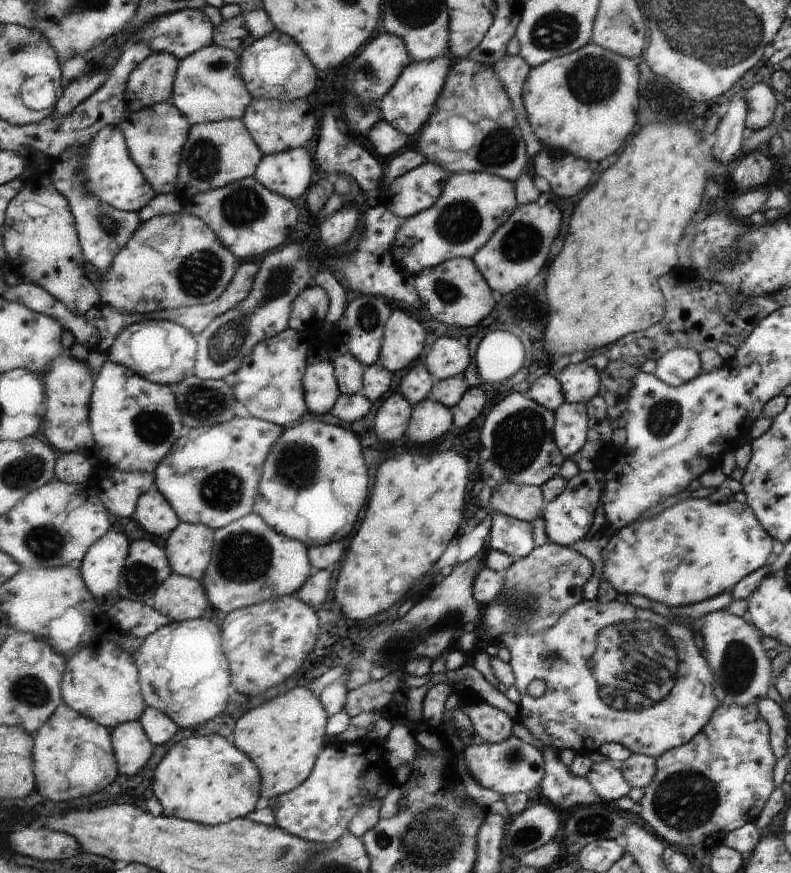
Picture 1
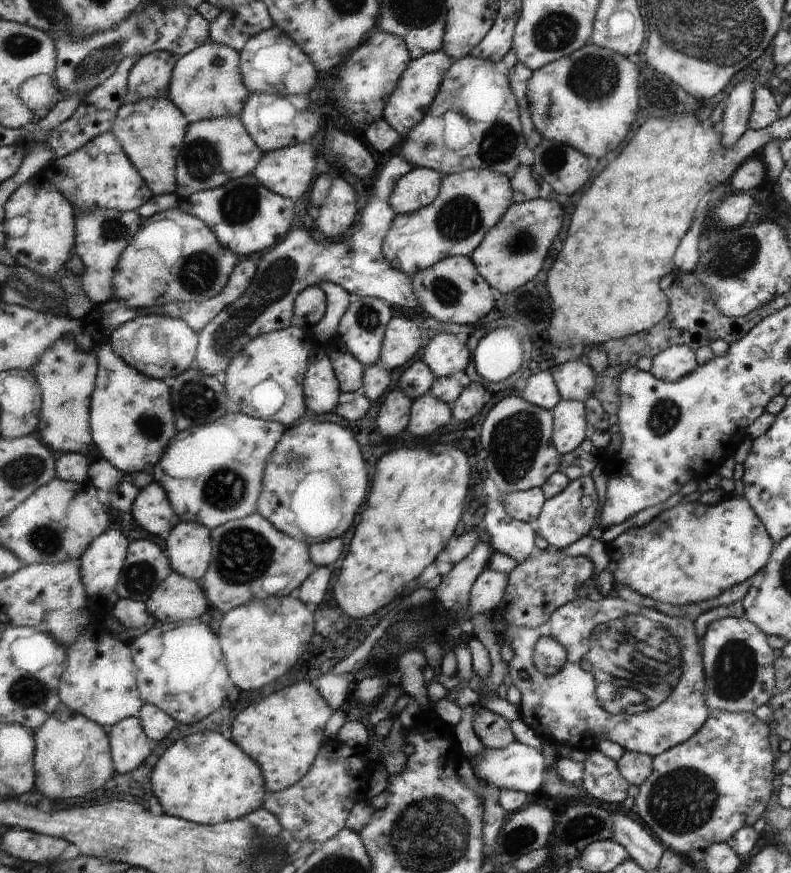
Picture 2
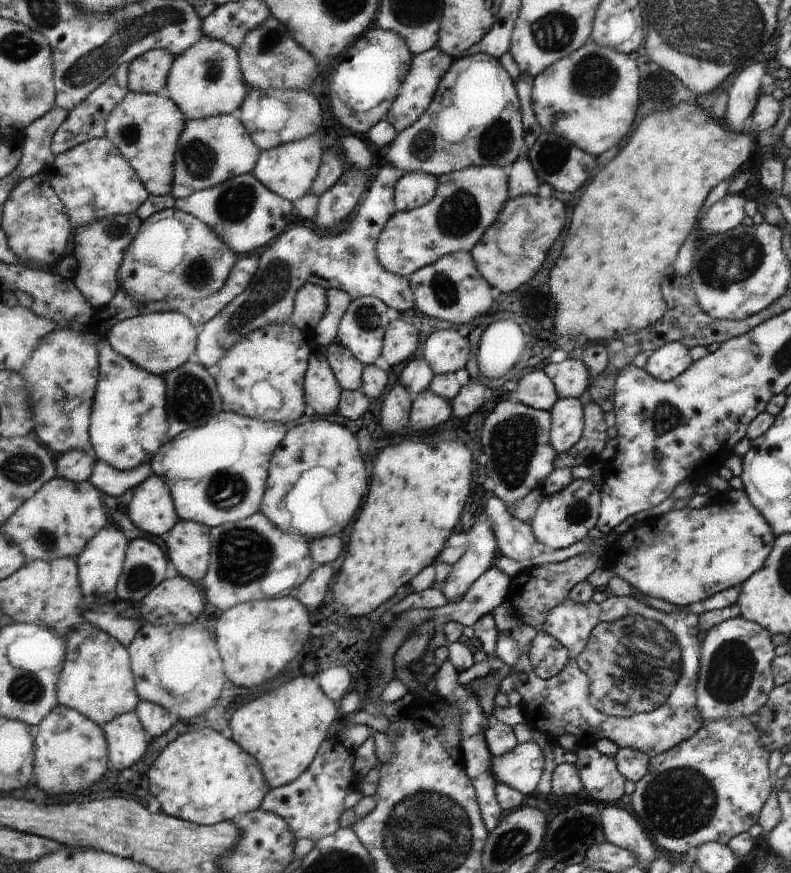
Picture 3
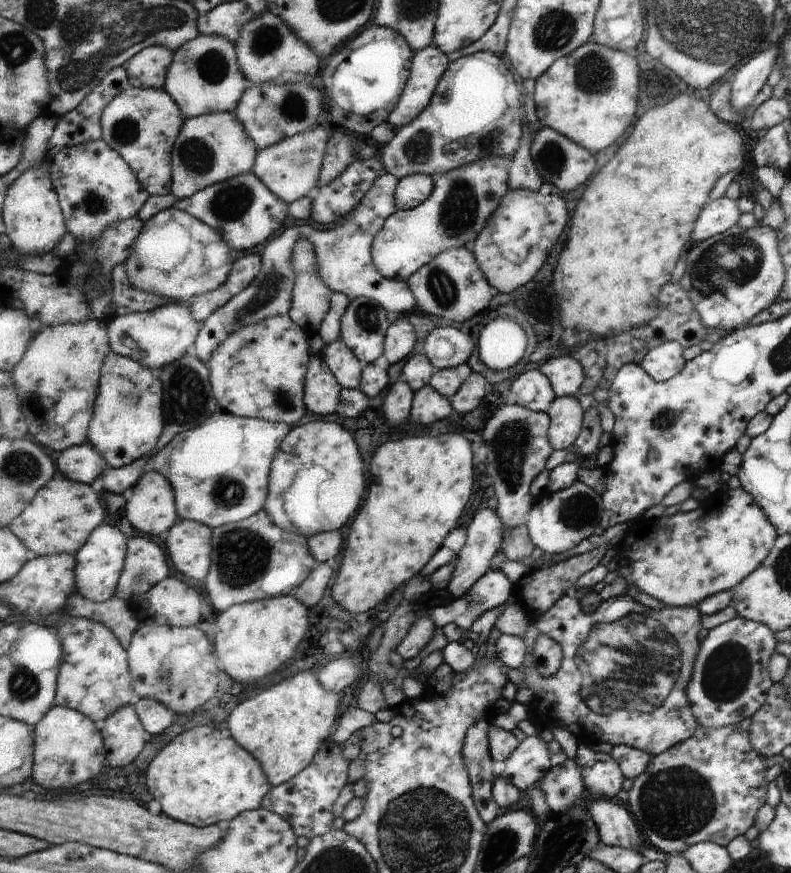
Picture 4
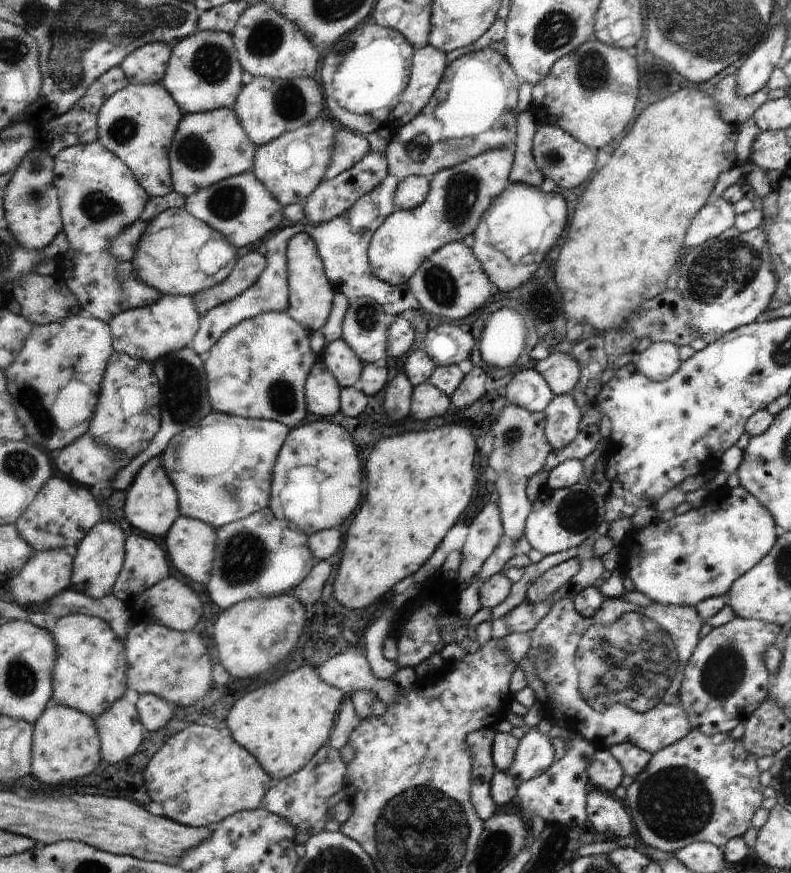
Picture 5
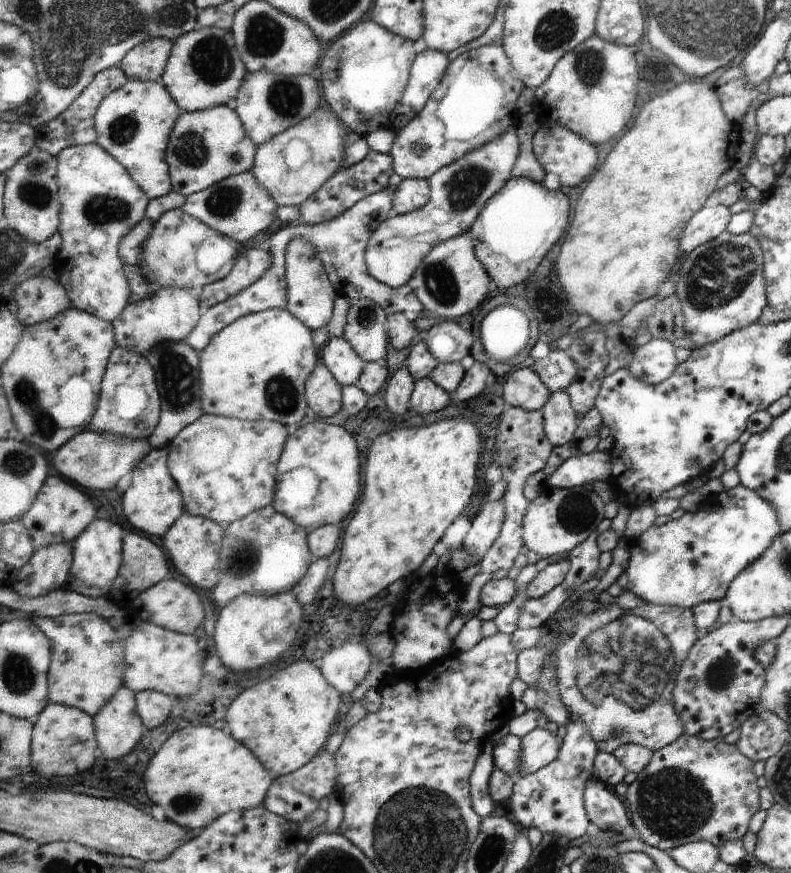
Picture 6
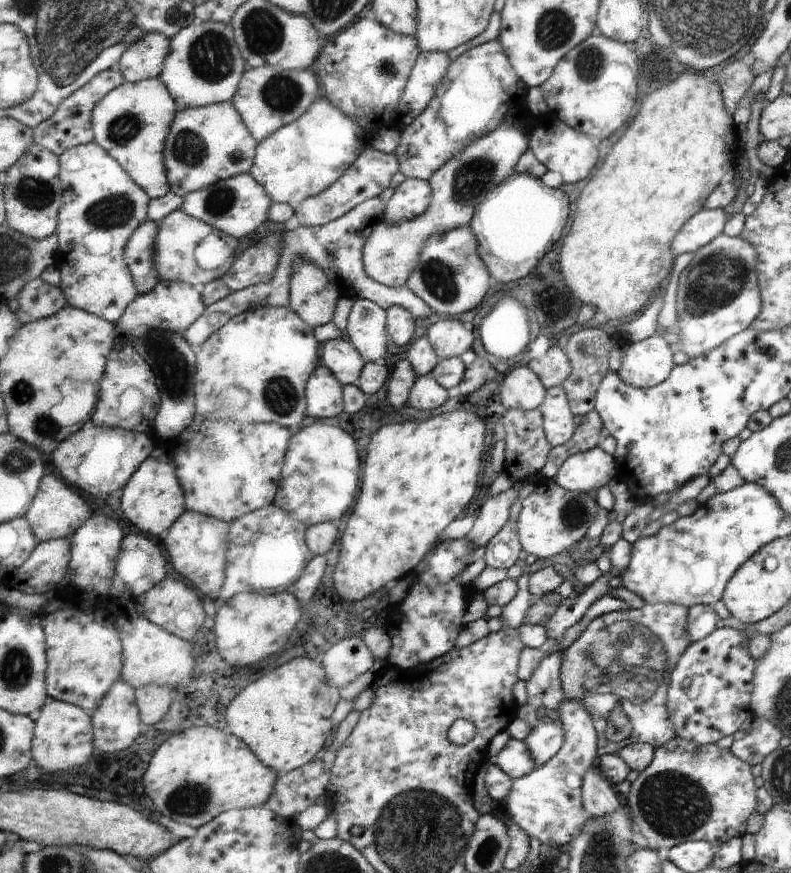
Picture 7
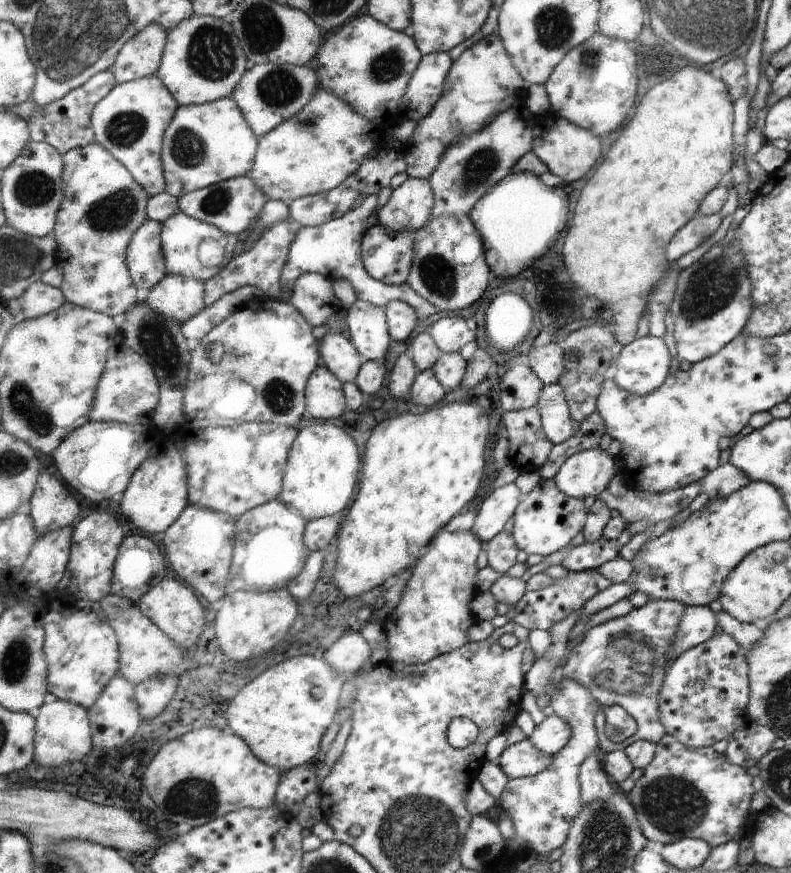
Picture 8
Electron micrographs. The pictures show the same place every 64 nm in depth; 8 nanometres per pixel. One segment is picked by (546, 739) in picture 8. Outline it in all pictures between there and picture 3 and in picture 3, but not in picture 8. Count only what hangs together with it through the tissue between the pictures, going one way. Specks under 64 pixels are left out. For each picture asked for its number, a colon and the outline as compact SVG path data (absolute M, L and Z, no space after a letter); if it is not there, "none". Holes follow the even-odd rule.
3: M517 744L513 752L493 758L493 776L499 784L507 784L525 796L535 796L535 790L541 782L545 766L545 754L535 744Z
4: M525 738L517 752L513 752L513 756L505 762L507 768L501 778L515 784L523 794L527 794L553 770L549 750L549 744L543 740Z
5: M531 730L521 740L521 748L517 750L517 760L513 760L513 768L507 770L509 776L517 778L517 784L529 782L547 774L547 770L555 764L555 748L551 738L541 734L539 730Z
6: M535 728L531 734L523 738L523 766L519 776L529 776L539 772L541 768L553 764L559 756L559 742L557 734L551 734L547 728Z
7: M537 724L537 728L533 726L531 736L525 740L529 744L531 750L531 758L535 760L537 768L543 768L547 762L551 762L559 748L563 746L565 740L565 732L563 726L553 724Z

